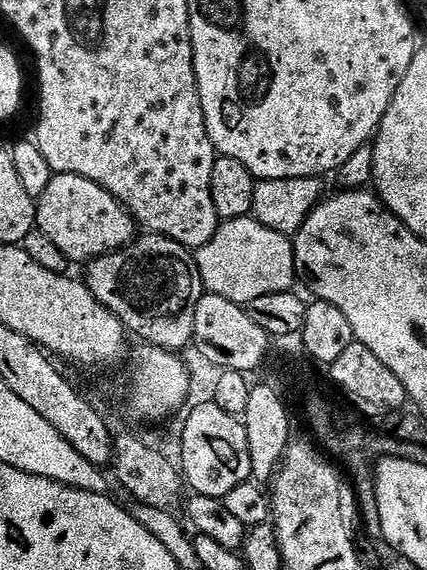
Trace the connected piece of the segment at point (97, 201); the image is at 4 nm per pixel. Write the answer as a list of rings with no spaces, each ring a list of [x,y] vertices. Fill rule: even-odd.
[[[52,174],[49,189],[37,201],[35,225],[68,261],[90,261],[127,246],[137,227],[130,215],[109,192],[80,175]],[[135,231],[135,232],[134,232]]]

